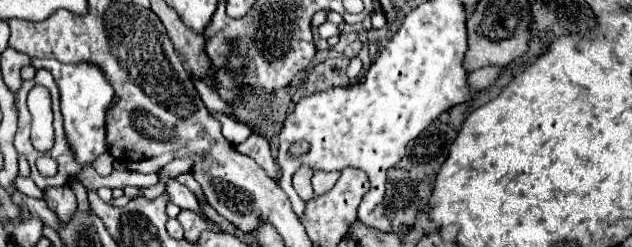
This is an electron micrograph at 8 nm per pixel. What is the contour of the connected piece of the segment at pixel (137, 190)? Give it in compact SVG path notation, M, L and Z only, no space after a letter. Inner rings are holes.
M157 183L155 187L128 186L125 187L123 191L125 191L125 195L137 195L137 197L143 197L143 199L149 199L149 201L153 201L153 199L157 199L159 195L163 195L163 193L165 193L165 187L163 187L161 183Z

